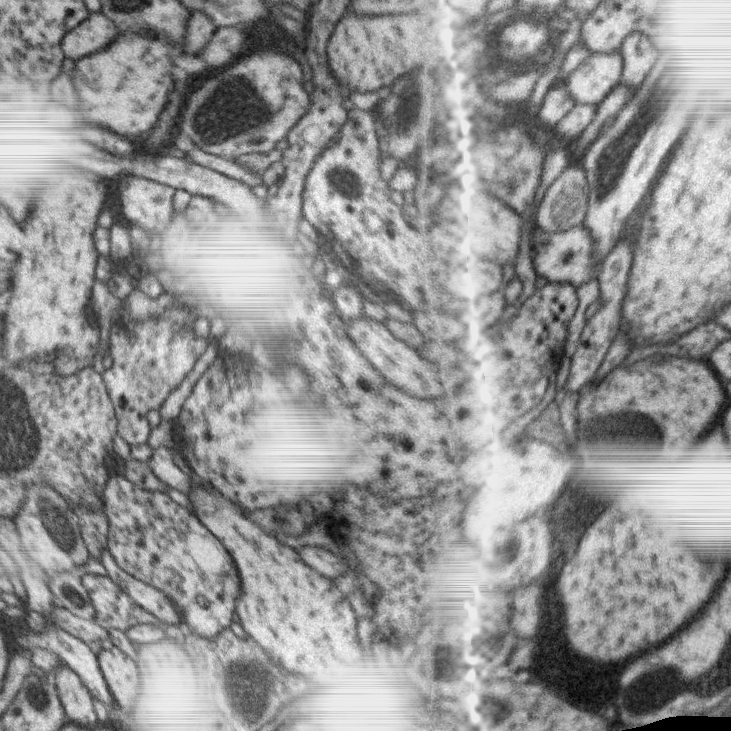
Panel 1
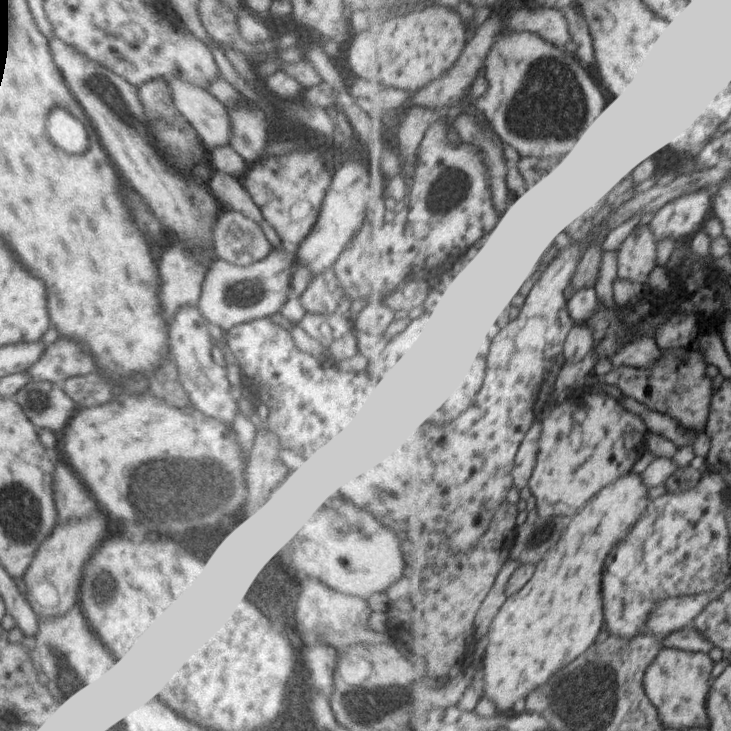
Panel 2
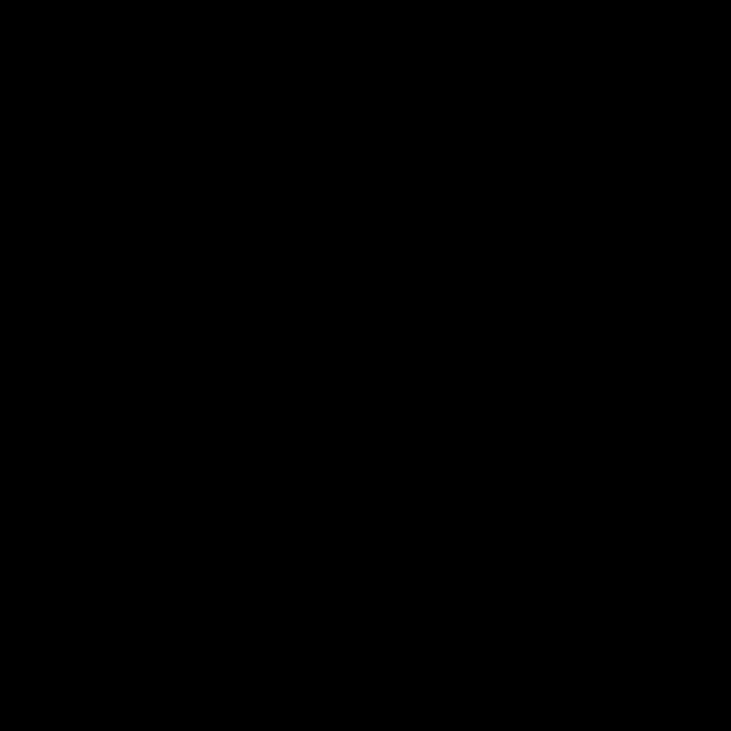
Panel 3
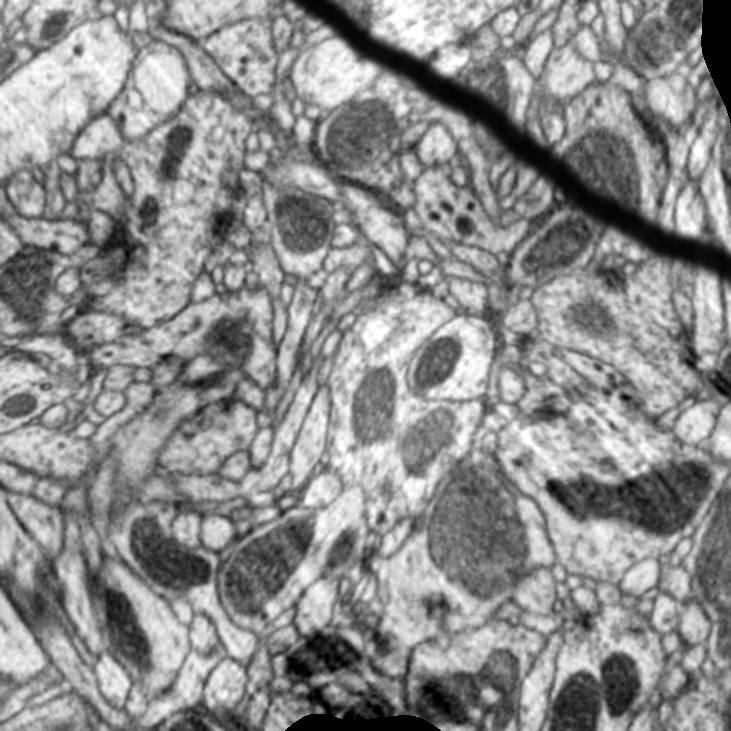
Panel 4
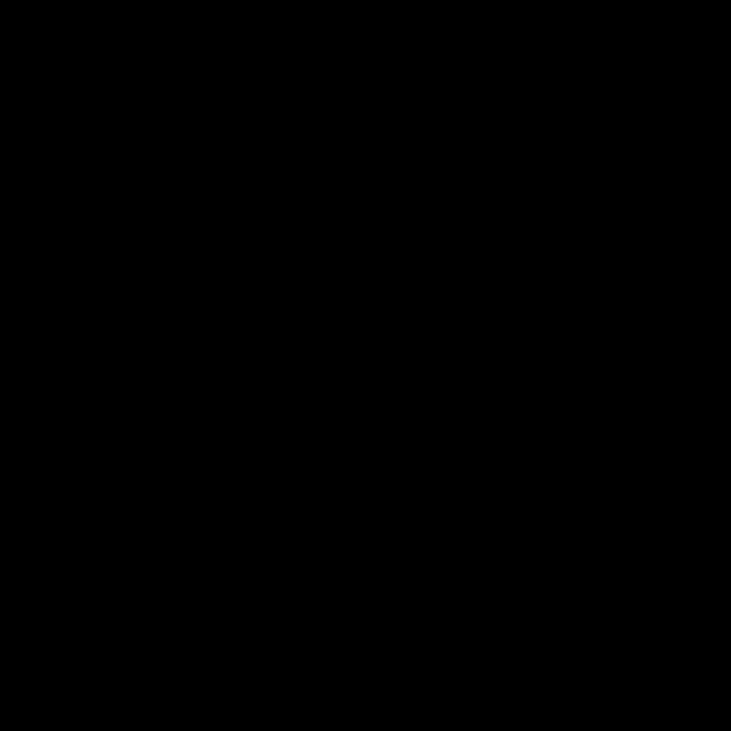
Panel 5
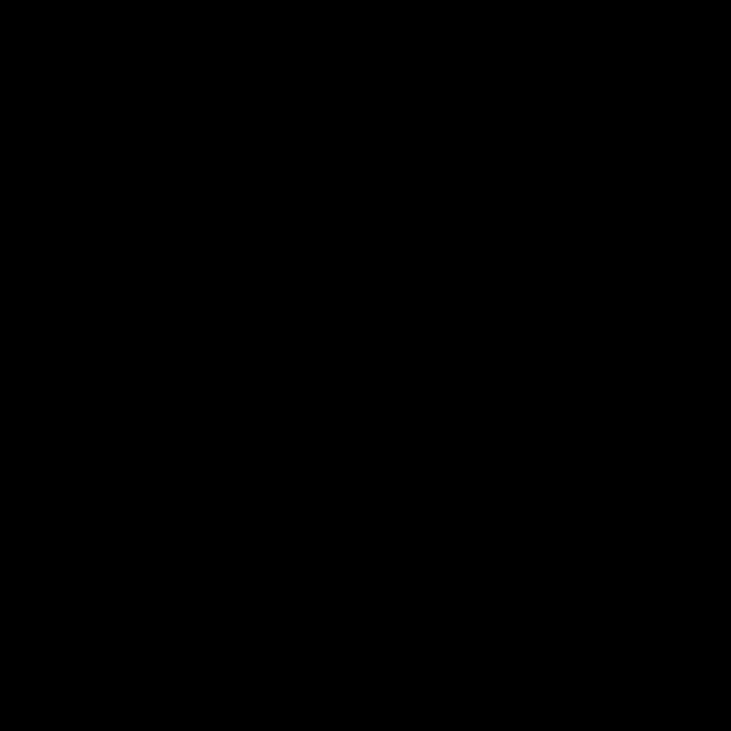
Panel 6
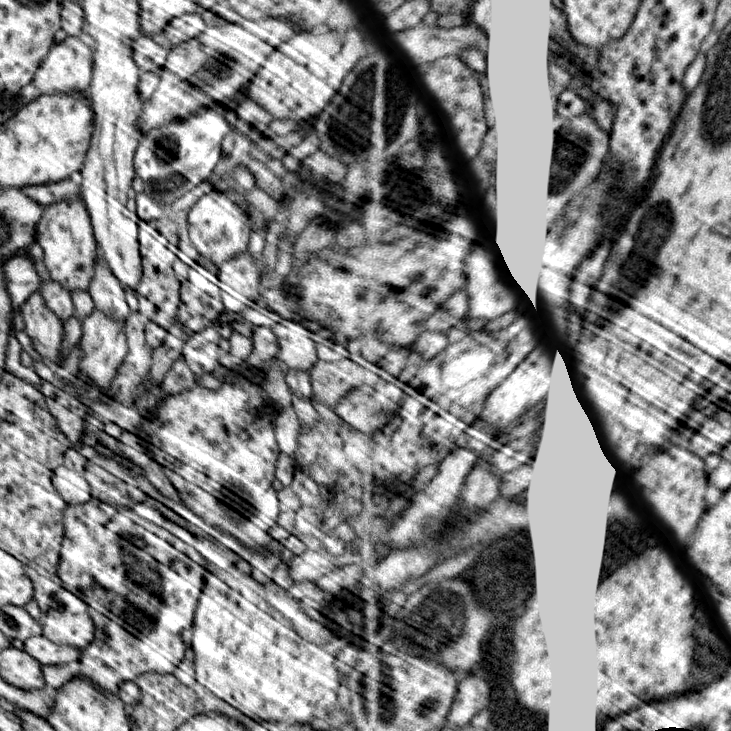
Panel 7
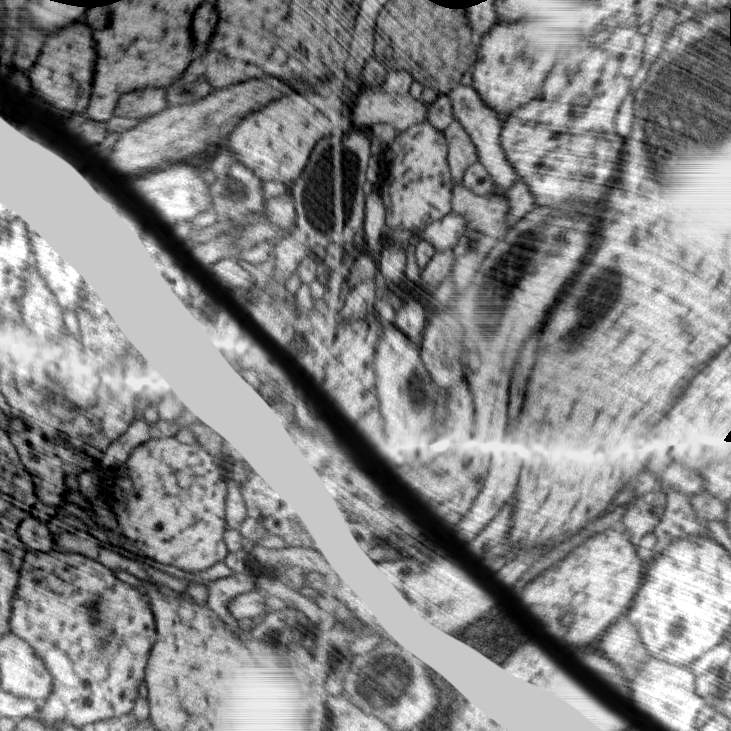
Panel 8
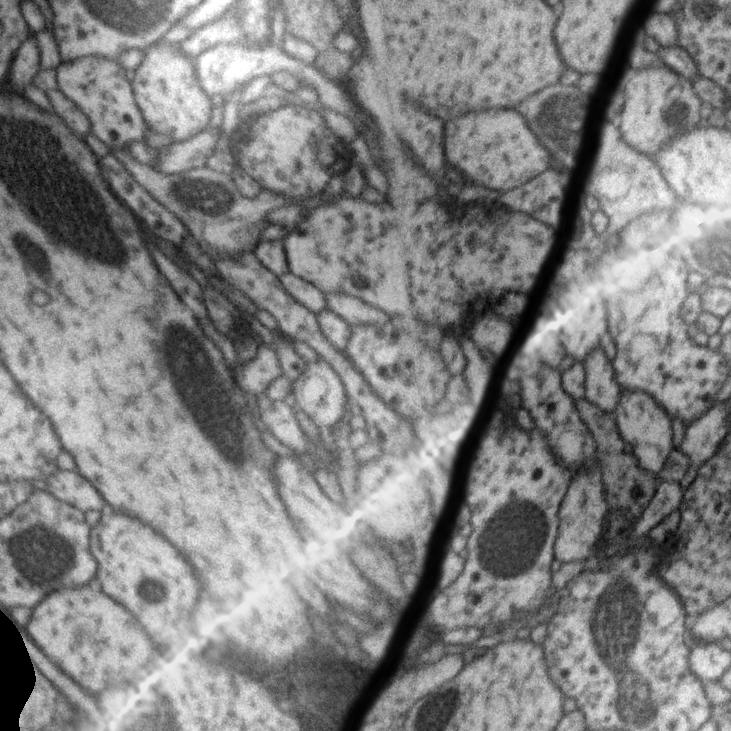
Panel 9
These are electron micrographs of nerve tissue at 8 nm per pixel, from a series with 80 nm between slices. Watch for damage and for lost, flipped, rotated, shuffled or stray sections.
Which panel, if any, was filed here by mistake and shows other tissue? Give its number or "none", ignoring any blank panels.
4

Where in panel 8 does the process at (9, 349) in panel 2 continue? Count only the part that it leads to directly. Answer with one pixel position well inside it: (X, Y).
(727, 481)

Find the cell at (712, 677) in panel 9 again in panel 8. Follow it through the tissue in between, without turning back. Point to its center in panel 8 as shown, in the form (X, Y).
(22, 672)

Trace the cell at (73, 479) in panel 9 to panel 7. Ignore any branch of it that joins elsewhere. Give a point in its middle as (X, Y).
(717, 433)

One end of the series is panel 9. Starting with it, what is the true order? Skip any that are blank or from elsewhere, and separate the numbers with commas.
9, 7, 8, 1, 2

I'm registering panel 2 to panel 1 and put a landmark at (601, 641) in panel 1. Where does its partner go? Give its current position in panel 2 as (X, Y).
(251, 714)

